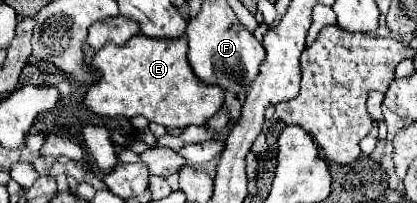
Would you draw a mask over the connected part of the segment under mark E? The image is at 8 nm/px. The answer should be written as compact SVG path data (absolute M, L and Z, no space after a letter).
M134 35L126 45L114 45L110 41L94 55L92 69L100 79L88 87L84 105L96 115L126 119L142 115L166 129L184 129L188 125L204 125L224 103L222 87L196 81L186 59L184 39L160 41Z

